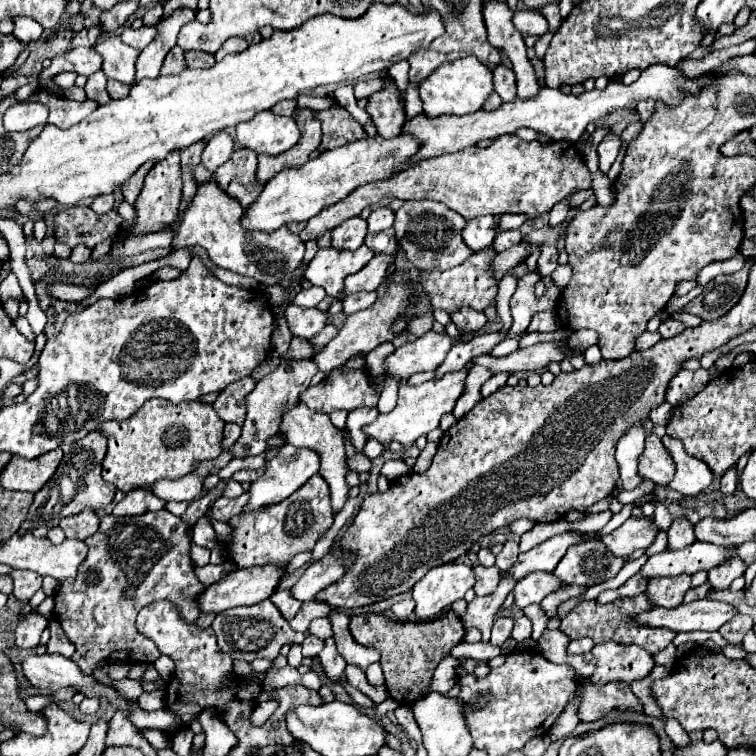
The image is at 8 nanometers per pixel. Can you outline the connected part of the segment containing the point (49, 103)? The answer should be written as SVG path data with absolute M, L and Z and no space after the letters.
M34 92L30 96L30 100L34 102L42 102L48 108L48 120L46 124L54 124L58 128L70 128L74 124L78 124L82 118L86 118L88 114L92 114L96 110L96 102L94 100L86 100L86 102L72 102L64 96L52 94L52 92Z

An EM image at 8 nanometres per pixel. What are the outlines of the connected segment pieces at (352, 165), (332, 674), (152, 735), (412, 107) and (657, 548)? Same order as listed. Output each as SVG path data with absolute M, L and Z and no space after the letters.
M380 134L366 136L364 140L350 142L346 146L326 150L316 158L310 158L300 168L286 168L266 182L260 198L246 208L242 216L242 226L248 230L274 232L288 222L306 222L320 214L324 208L344 200L356 188L372 182L386 180L408 164L408 160L420 150L420 140L410 134L398 134L396 138L384 140Z
M326 638L326 640L324 640L324 648L322 648L322 652L318 654L318 658L320 658L320 662L322 662L322 666L324 666L328 678L336 680L336 678L342 676L342 672L344 672L344 668L346 668L346 660L338 654L336 644L334 644L334 638Z
M140 730L140 734L150 742L152 748L156 750L162 750L162 748L168 748L170 746L170 740L164 736L162 730Z
M410 82L406 88L406 106L404 106L406 120L412 120L420 112L420 108L422 106L420 106L420 96L418 96L418 86L414 82Z
M660 530L655 538L655 541L645 550L645 554L647 556L652 556L664 551L667 548L667 543L668 540L666 532Z

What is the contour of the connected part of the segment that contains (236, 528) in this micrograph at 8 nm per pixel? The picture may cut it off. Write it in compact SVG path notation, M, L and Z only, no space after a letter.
M314 474L302 488L298 488L292 496L282 500L280 504L262 508L260 512L246 512L232 516L226 524L232 528L232 542L226 546L226 558L232 560L238 568L250 568L250 566L264 566L264 564L278 564L278 562L290 562L298 552L312 550L318 538L324 536L324 532L332 526L334 512L330 506L330 488L324 482L320 474Z

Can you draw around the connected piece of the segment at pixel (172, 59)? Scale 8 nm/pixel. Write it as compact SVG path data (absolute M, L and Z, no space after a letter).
M174 46L166 58L164 58L164 66L162 66L162 74L178 74L186 68L184 64L184 50L180 46Z

